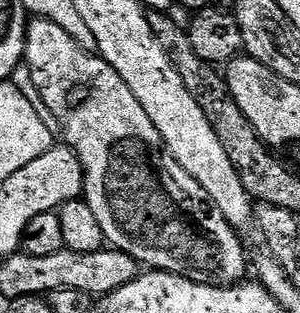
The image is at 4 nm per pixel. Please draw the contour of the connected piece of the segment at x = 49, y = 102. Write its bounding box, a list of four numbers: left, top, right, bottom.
[23,18,250,286]

